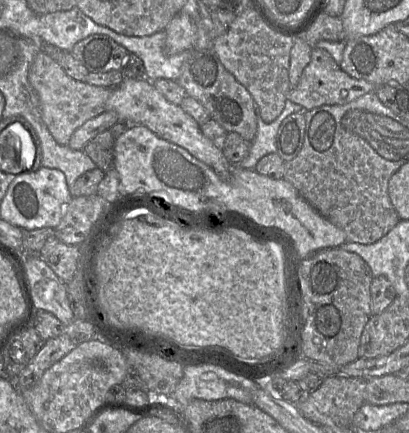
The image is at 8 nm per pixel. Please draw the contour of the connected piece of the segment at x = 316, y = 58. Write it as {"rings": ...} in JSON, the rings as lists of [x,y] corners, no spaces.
{"rings":[[[312,48],[309,64],[303,70],[298,84],[290,90],[287,100],[300,105],[305,110],[311,110],[324,105],[344,105],[359,97],[376,91],[377,86],[356,79],[345,73],[333,58],[324,50]]]}

